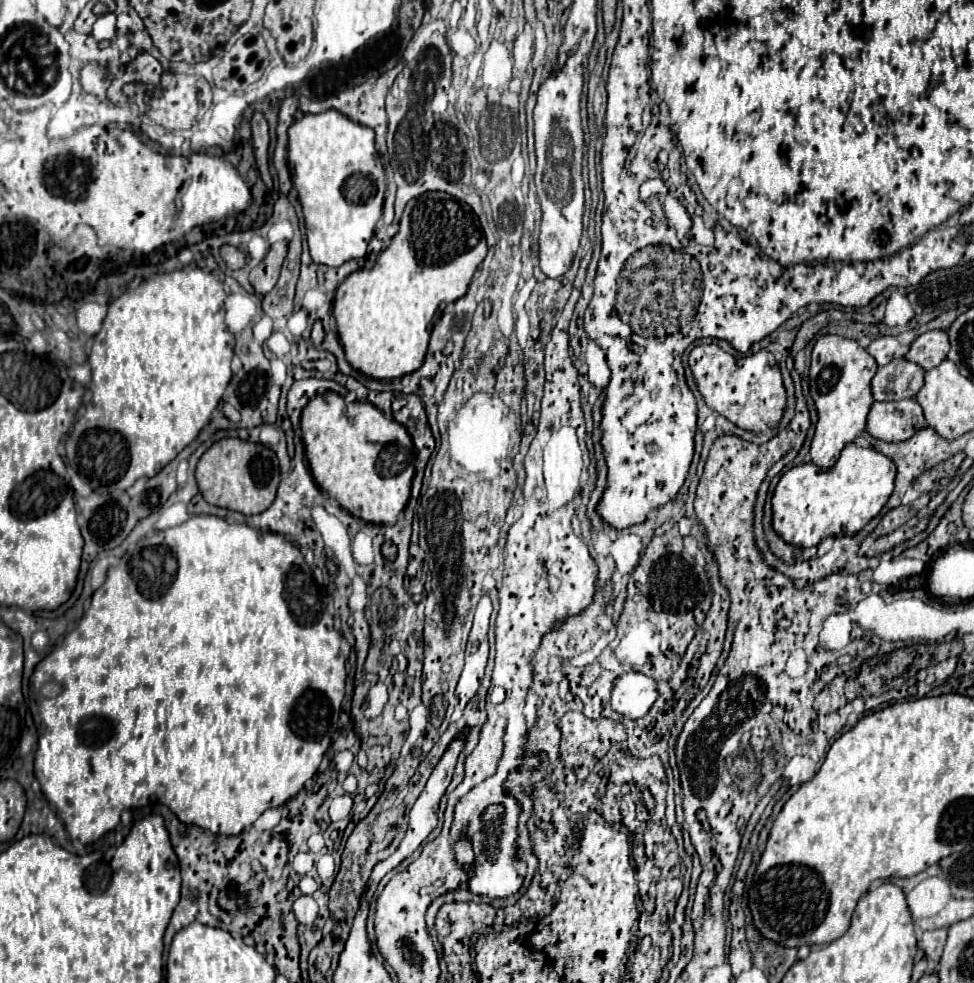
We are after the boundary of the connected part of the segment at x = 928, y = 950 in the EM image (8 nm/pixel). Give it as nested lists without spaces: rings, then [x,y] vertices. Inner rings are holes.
[[[934,929],[934,931],[924,931],[918,939],[918,947],[924,951],[926,961],[938,963],[944,943],[946,943],[946,931],[948,929]]]

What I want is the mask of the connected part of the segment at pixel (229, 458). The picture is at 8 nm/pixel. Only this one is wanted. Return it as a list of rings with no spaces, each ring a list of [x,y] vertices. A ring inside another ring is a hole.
[[[226,437],[216,441],[198,459],[196,481],[200,493],[210,505],[226,507],[244,515],[256,515],[266,511],[276,497],[276,489],[280,483],[278,457],[272,449],[264,447],[262,443],[244,441],[238,437]]]

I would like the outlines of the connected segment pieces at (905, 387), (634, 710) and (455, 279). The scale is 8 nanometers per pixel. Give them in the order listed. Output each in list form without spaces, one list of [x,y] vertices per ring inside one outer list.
[[[892,359],[892,363],[878,367],[872,377],[874,401],[898,401],[914,397],[924,383],[924,369],[906,359]]]
[[[624,673],[614,679],[610,705],[616,713],[630,719],[644,717],[658,697],[656,683],[644,673]]]
[[[428,191],[410,199],[400,221],[398,233],[378,255],[374,267],[368,271],[360,269],[338,285],[332,307],[346,361],[372,379],[396,379],[420,369],[428,349],[434,313],[444,309],[448,303],[454,303],[468,291],[468,283],[478,265],[484,261],[488,249],[484,231],[472,207],[442,191]]]

